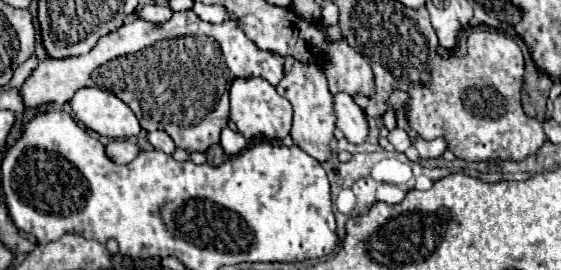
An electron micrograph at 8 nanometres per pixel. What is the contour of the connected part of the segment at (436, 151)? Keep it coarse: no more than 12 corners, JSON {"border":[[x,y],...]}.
{"border":[[416,138],[414,146],[422,160],[438,158],[446,150],[446,140],[426,142]]}

